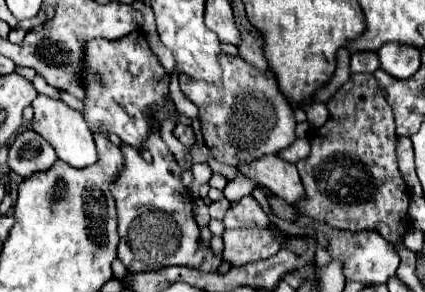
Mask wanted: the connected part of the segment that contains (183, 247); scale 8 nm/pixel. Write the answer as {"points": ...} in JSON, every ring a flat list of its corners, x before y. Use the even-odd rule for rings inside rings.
{"points":[[153,132,153,136,149,136,149,140,145,140,141,148,129,148,127,144,119,144,119,148,123,152,125,166,119,172,117,180,109,186,117,202,117,222,119,222,117,256,119,260,125,264,129,272,147,272,147,270,159,270,165,266,189,266,189,268,197,266,199,268,203,264,205,254,211,254,211,252,207,252,199,244,199,226,193,218,193,196,181,182,183,170,177,164,175,156,165,146,159,132],[141,150,147,150,153,160,151,162,143,160]]}

